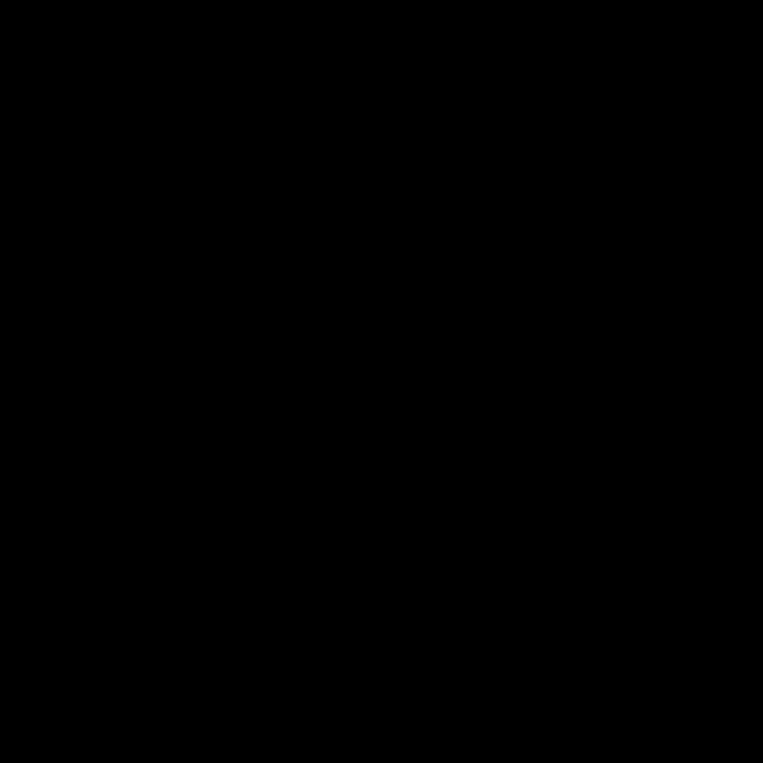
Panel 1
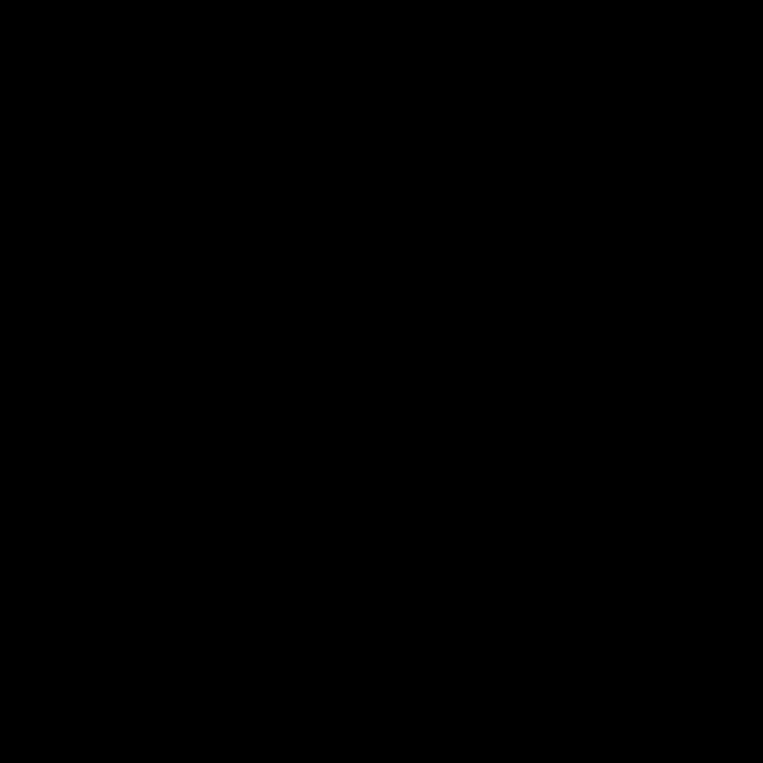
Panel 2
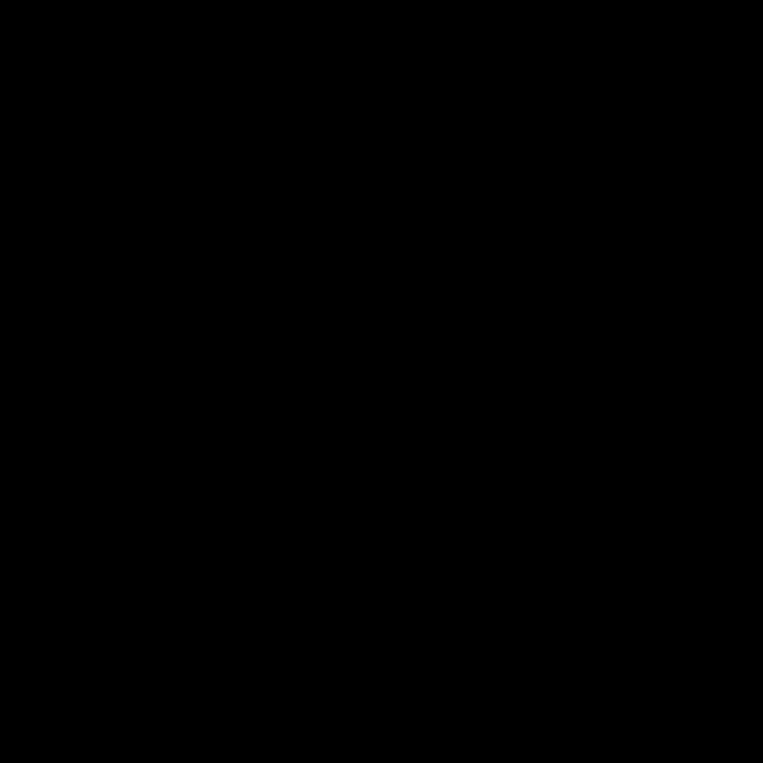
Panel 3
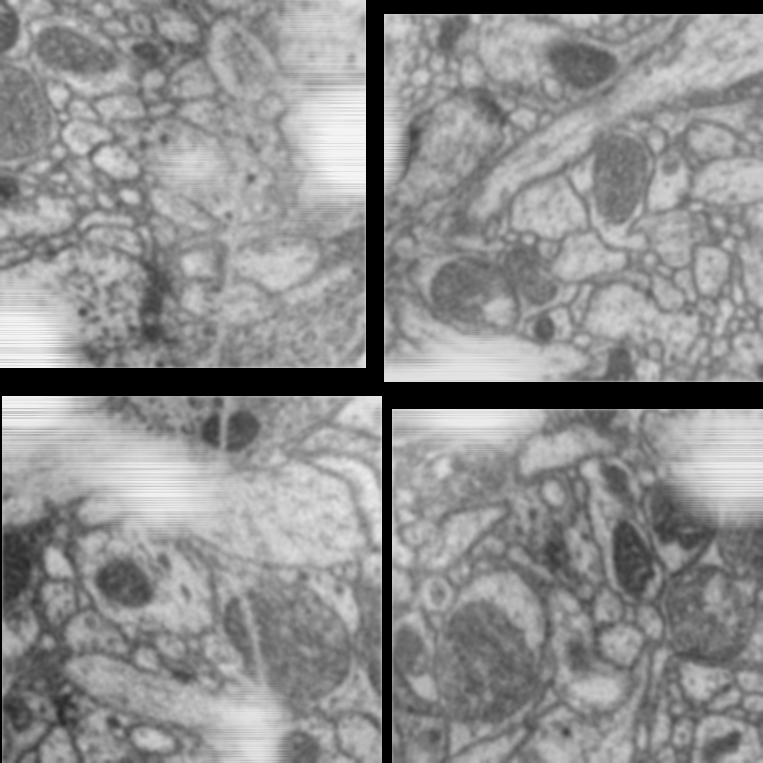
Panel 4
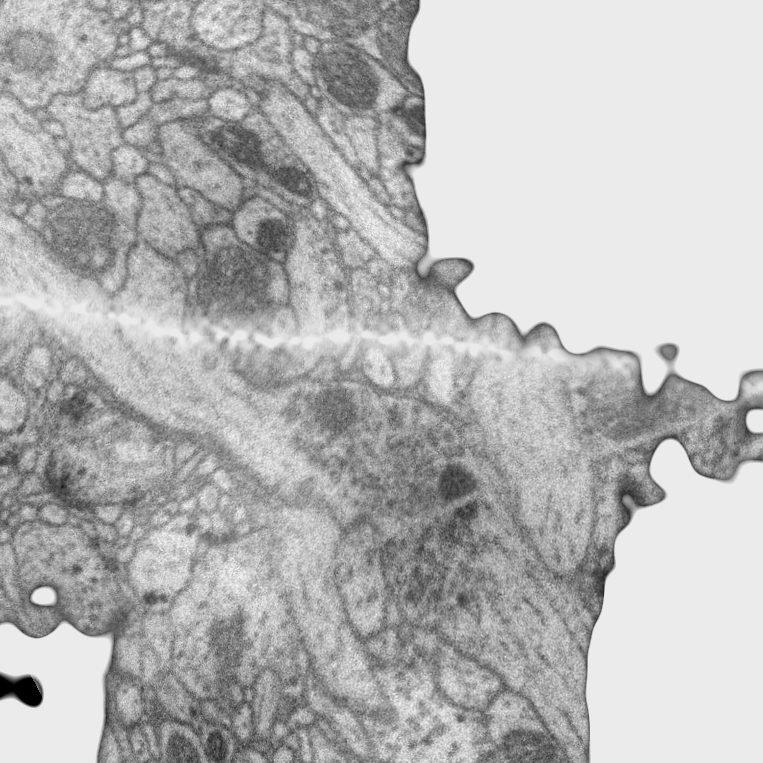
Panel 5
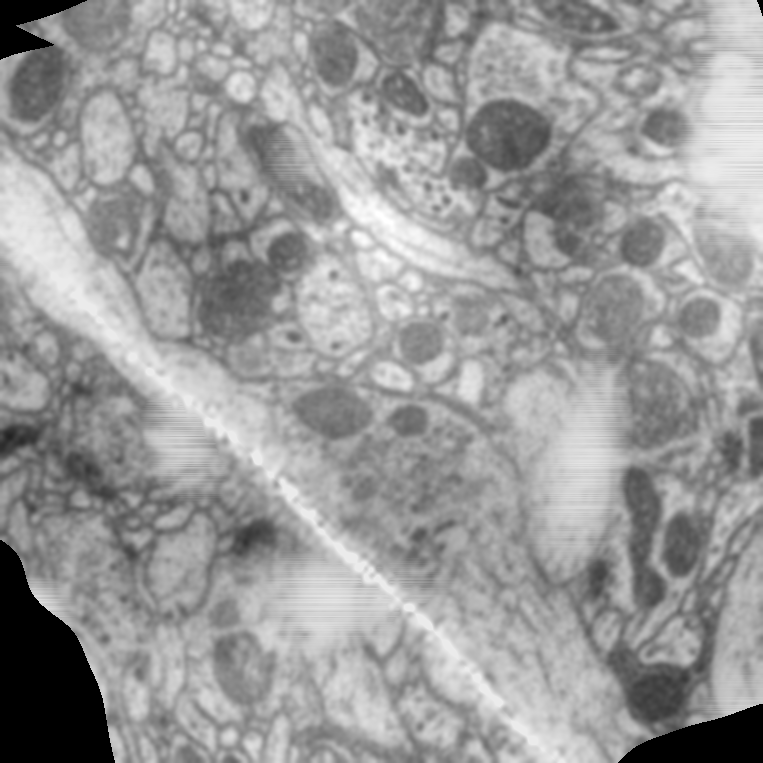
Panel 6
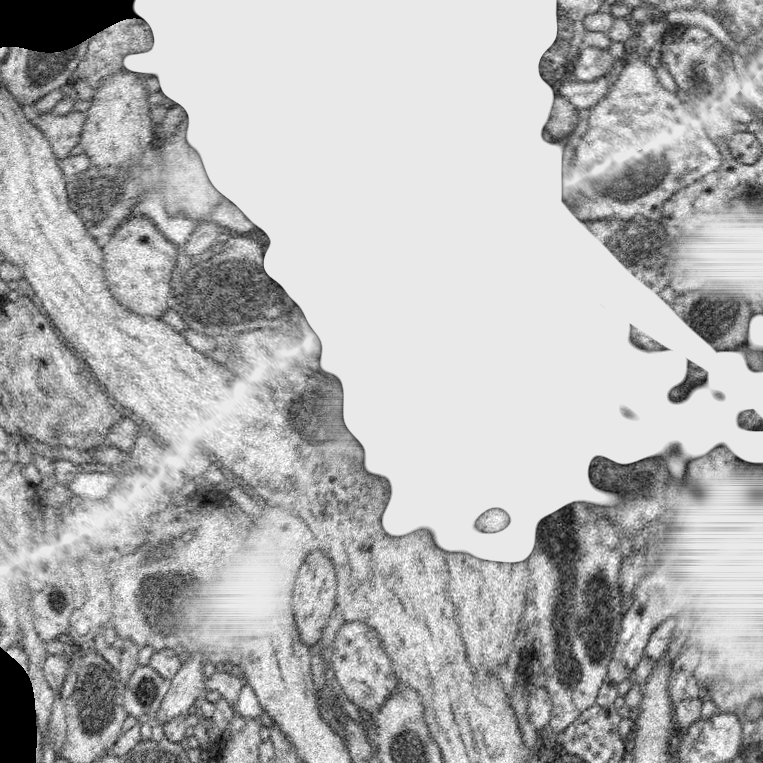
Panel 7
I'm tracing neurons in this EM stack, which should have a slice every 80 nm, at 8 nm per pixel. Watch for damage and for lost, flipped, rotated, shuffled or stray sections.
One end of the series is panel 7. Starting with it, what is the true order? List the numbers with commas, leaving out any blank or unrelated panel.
7, 6, 5, 4

